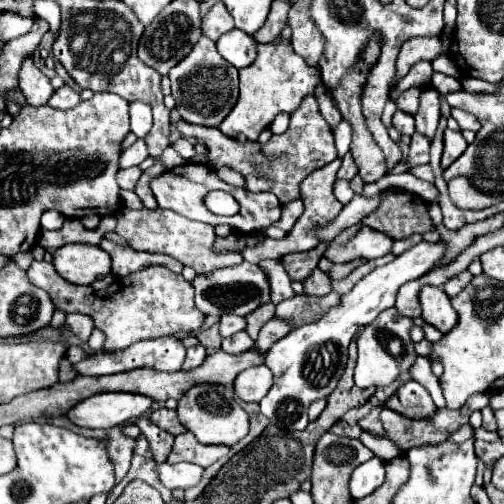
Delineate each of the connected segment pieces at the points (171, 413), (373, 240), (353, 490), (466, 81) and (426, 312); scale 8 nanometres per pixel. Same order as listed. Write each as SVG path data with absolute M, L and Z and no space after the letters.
M160 408L160 410L154 410L150 414L150 420L162 428L164 432L170 432L170 434L182 434L186 428L180 424L178 416L176 416L176 410L168 410L168 408Z
M362 226L348 244L330 246L324 256L330 258L332 262L352 262L358 258L372 260L388 254L392 250L392 244L394 240L388 234L374 230L370 226Z
M370 458L368 462L362 462L356 466L350 478L350 494L352 498L360 500L368 494L372 494L376 488L384 484L384 462L380 458Z
M462 78L462 88L468 90L468 92L474 92L474 94L482 94L482 92L496 92L500 86L500 82L496 84L488 84L484 80L478 80L478 78Z
M424 286L424 290L420 290L420 304L422 304L422 318L428 324L442 330L444 334L452 330L452 326L456 326L458 314L442 288Z

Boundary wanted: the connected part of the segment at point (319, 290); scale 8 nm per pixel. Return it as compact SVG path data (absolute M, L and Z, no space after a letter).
M316 268L316 270L304 280L304 292L310 294L310 296L324 296L324 294L328 294L328 292L332 290L330 282L332 282L330 276Z

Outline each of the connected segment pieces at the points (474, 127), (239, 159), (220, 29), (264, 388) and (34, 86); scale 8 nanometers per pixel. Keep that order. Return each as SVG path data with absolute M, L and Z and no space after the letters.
M452 108L452 118L460 124L462 130L472 130L472 132L480 130L480 122L472 114L468 114L468 112L460 110L460 108Z
M316 96L304 98L300 108L292 112L290 126L284 134L274 134L265 144L258 140L246 140L240 142L236 138L230 138L222 134L218 128L188 124L184 120L176 122L176 128L182 132L182 136L194 136L196 140L202 140L208 148L210 164L214 168L218 166L230 166L232 170L240 172L246 180L246 188L252 192L272 192L278 196L278 200L290 202L300 196L300 182L316 168L322 168L330 164L336 158L336 146L334 136L326 120L322 118L318 110Z
M218 2L204 18L202 18L202 32L204 36L208 36L210 40L218 40L222 34L230 32L234 28L234 22L224 6L224 2Z
M264 364L246 368L234 380L234 392L244 402L260 402L264 394L268 394L270 386L272 386L272 372Z
M24 60L22 68L20 68L18 86L24 92L28 104L32 104L32 106L44 106L48 102L48 98L54 94L50 78L44 76L30 60Z

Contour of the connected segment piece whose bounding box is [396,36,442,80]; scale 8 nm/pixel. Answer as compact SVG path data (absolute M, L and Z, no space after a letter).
M416 36L416 38L408 38L398 54L398 62L396 62L396 72L398 72L398 80L420 60L428 60L432 62L434 58L438 58L442 52L442 44L440 36Z

